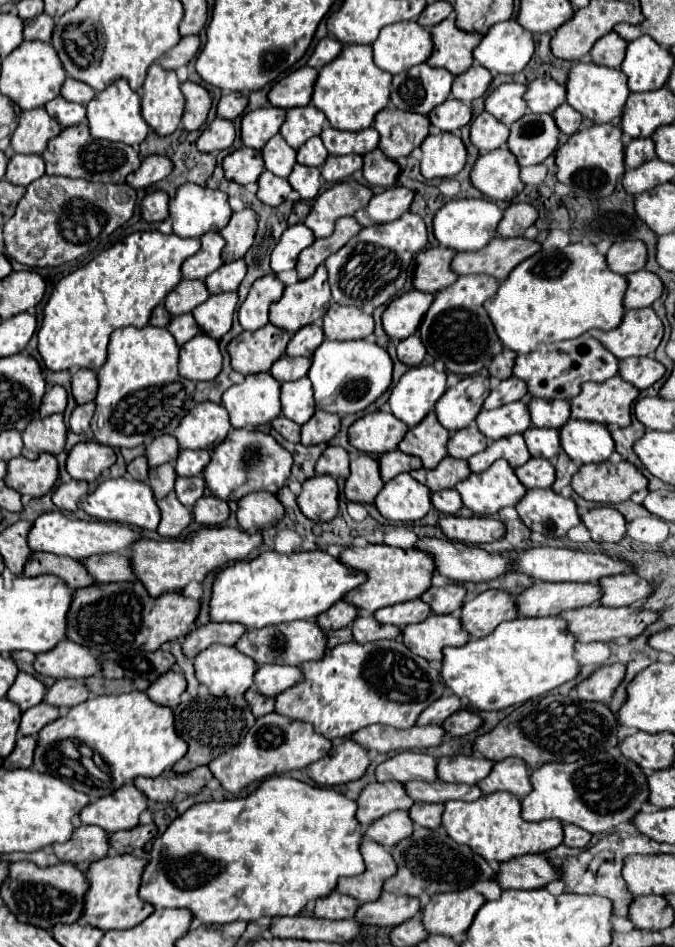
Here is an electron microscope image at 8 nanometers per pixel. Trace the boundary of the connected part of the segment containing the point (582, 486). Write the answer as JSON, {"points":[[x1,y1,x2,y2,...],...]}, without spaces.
{"points":[[600,462,586,464,572,476,574,492,584,500,598,504,620,504,626,502,634,492,646,490,648,480,630,462]]}

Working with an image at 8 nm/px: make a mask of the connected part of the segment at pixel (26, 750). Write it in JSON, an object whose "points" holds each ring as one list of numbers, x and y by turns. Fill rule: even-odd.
{"points":[[20,736,16,742,14,752,4,758,4,768,6,770,16,770,16,768,30,768,32,766,32,756,36,748,36,738,34,736]]}

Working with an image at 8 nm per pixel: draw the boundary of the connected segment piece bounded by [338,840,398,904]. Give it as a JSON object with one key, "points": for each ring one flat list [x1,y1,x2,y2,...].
{"points":[[370,840,362,842,360,852,366,862,366,872,360,876,354,876,354,878,340,880,338,892,352,896,358,902,366,904,366,902,374,902,380,898,382,884,398,872,398,866,394,864,394,858,390,856,390,852,384,846,374,844]]}

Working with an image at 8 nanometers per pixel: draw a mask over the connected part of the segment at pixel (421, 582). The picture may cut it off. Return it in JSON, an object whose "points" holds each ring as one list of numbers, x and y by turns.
{"points":[[368,544,364,548,350,546,342,552,340,560,350,568,366,572,368,580,362,584,362,588,348,592,344,600,354,604,358,610,370,614,384,606,394,606,400,602,420,598,432,586,432,576,436,572,432,554,426,554,422,550,402,550,388,544]]}

